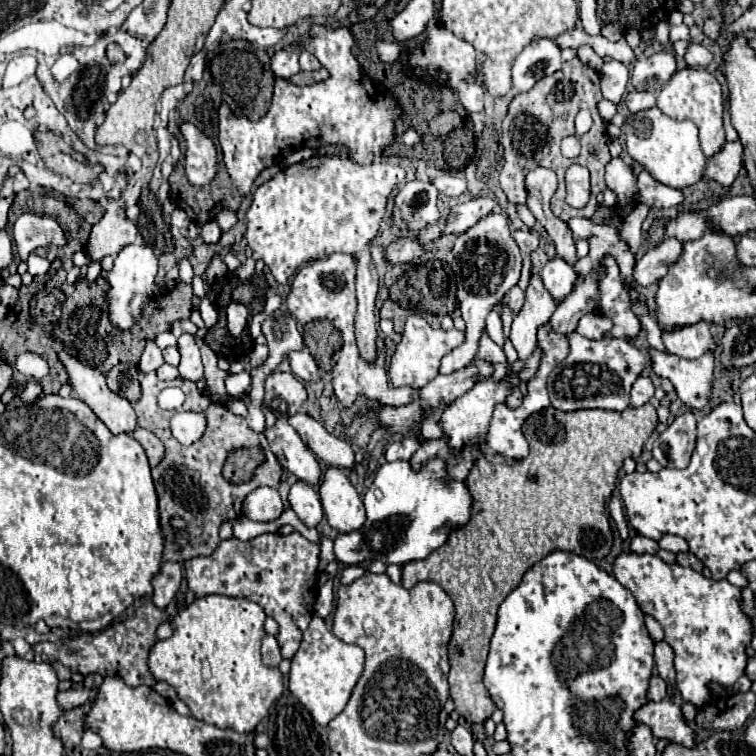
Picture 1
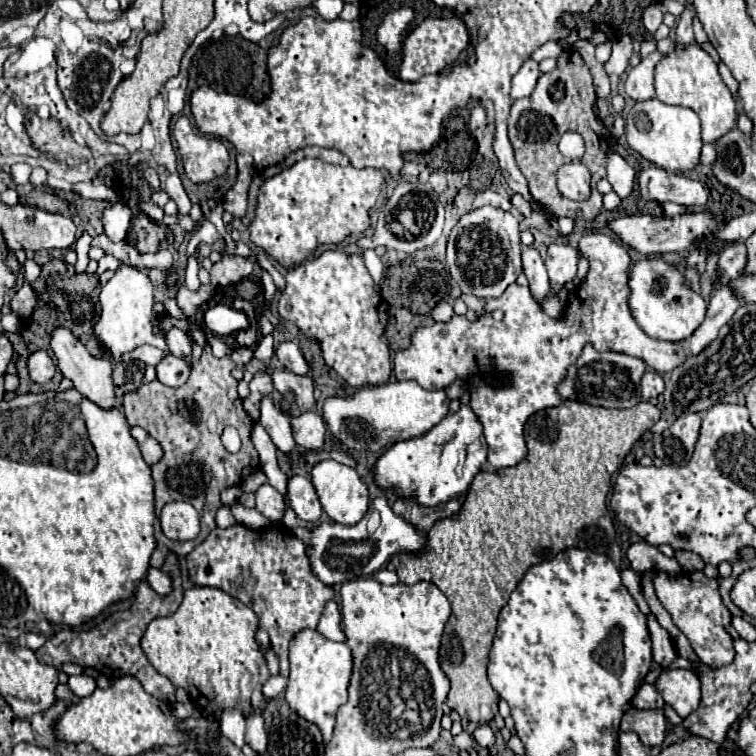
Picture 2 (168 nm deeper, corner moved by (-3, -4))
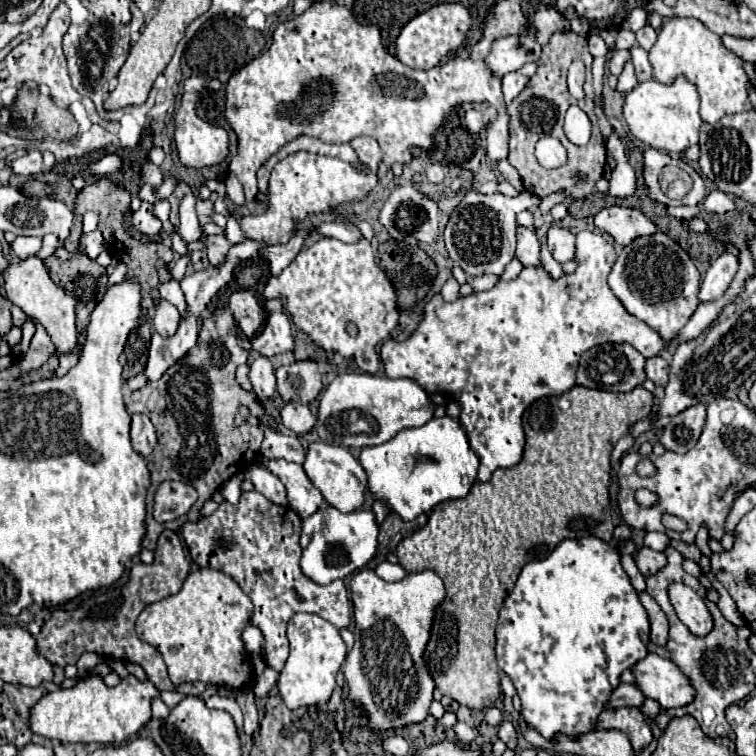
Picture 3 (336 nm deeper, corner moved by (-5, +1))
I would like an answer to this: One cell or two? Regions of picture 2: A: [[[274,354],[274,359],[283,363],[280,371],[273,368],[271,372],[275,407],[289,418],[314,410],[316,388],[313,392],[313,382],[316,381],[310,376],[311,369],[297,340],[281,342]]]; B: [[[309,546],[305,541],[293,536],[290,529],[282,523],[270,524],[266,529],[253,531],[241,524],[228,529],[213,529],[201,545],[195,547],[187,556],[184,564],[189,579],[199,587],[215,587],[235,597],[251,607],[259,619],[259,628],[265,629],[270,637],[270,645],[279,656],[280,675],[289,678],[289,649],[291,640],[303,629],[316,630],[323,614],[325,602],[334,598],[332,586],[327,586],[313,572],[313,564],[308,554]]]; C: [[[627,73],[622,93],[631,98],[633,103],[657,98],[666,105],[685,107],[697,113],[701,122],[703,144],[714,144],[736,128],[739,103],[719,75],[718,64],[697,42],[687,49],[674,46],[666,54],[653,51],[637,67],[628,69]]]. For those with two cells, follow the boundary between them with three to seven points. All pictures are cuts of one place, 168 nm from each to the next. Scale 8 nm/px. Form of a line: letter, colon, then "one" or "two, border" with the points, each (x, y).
A: two, border (282, 368), (298, 375), (309, 376)
B: one
C: two, border (664, 54), (654, 68), (653, 86), (655, 97)

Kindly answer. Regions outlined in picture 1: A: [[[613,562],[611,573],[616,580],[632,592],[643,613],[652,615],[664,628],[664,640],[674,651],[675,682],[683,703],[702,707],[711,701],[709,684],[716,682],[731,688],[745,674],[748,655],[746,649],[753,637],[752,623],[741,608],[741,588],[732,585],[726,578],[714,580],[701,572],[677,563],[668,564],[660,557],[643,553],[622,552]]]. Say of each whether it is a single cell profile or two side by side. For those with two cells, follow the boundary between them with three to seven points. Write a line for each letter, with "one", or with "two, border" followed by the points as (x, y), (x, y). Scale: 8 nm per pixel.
A: one

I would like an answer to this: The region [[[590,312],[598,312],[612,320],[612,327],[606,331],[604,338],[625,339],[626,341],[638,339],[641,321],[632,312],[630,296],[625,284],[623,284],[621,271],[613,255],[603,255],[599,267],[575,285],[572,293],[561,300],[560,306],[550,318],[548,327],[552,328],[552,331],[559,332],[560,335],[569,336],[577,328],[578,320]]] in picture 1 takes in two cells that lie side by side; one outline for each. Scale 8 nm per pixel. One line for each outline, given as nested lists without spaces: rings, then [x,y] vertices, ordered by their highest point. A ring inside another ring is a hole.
[[[603,255],[599,266],[603,274],[598,281],[597,312],[612,320],[612,327],[606,331],[604,338],[636,341],[640,335],[641,321],[632,312],[630,296],[621,279],[618,263],[613,255]]]
[[[599,266],[579,284],[570,295],[561,300],[560,306],[552,314],[548,327],[560,335],[569,336],[577,328],[578,320],[590,312],[597,312],[599,298],[598,281],[603,269]]]

